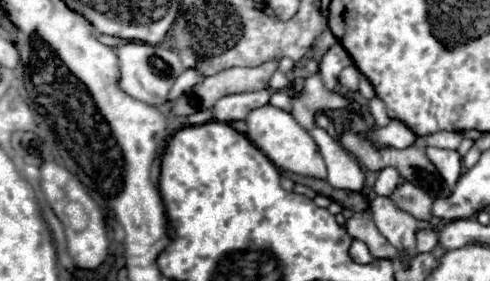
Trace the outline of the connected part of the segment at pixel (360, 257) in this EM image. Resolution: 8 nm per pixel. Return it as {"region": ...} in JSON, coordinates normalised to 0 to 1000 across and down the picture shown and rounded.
{"region":[[[718,858],[714,915],[718,915],[727,936],[755,936],[755,929],[759,929],[759,907],[755,907],[747,865],[739,865],[739,858]]]}

